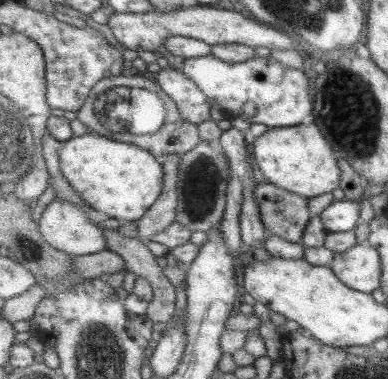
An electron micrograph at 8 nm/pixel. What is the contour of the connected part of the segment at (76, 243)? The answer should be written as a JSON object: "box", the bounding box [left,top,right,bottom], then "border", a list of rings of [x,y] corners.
{"box":[39,196,109,257],"border":[[[56,196],[42,210],[39,222],[41,233],[45,236],[45,239],[51,245],[54,245],[54,248],[58,248],[58,250],[66,252],[66,254],[72,255],[73,257],[88,256],[103,252],[106,248],[109,248],[105,230],[100,229],[96,223],[92,222],[82,212],[82,209],[76,203],[70,202],[69,200],[64,200]]]}

